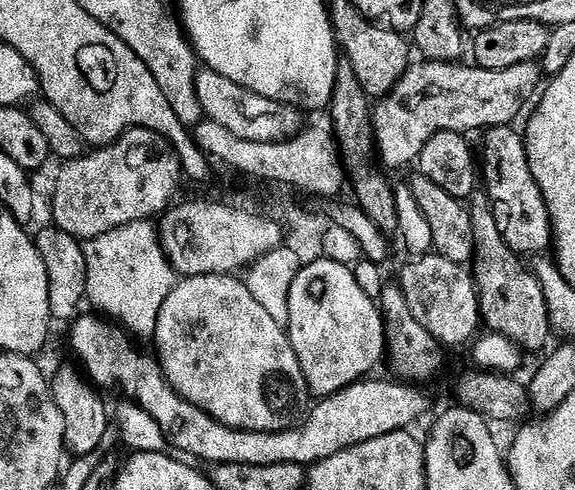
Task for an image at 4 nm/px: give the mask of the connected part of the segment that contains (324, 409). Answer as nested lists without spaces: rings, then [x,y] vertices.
[[[93,314],[77,317],[71,325],[70,344],[77,354],[83,373],[89,378],[95,387],[105,388],[116,382],[128,395],[135,400],[142,409],[156,419],[157,424],[164,430],[170,442],[187,454],[196,454],[196,458],[203,465],[239,464],[240,466],[280,466],[281,464],[300,464],[309,466],[324,462],[324,458],[332,458],[332,454],[340,454],[340,450],[348,450],[352,446],[360,446],[364,442],[372,442],[372,438],[384,438],[384,434],[404,432],[413,429],[414,423],[430,408],[430,396],[422,386],[415,386],[397,379],[374,380],[375,378],[363,378],[357,380],[352,386],[340,390],[331,396],[321,397],[320,402],[311,407],[307,417],[295,428],[280,430],[279,432],[253,432],[252,430],[236,430],[216,422],[216,418],[209,416],[204,410],[192,406],[166,381],[160,363],[150,355],[133,346],[133,339],[129,333],[119,325],[112,323],[105,317]]]

